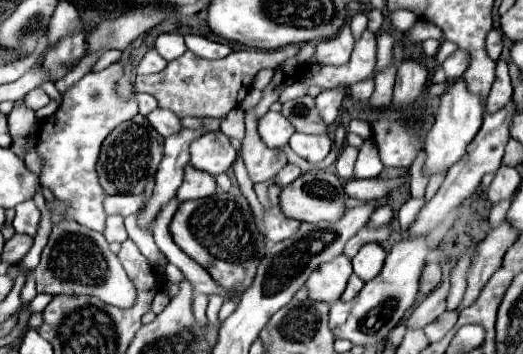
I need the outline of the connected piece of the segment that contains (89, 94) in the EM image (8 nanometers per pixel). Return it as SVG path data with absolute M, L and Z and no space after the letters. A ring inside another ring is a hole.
M119 62L111 64L109 68L97 74L95 72L85 74L63 96L59 110L39 120L41 126L37 132L37 152L43 160L41 184L47 186L59 202L69 204L69 208L65 210L67 218L73 218L75 222L97 232L103 232L107 218L103 210L105 192L99 186L95 170L101 142L115 126L137 114L135 94L129 100L123 100L117 94L117 82L121 80L121 74L125 74L125 68Z

